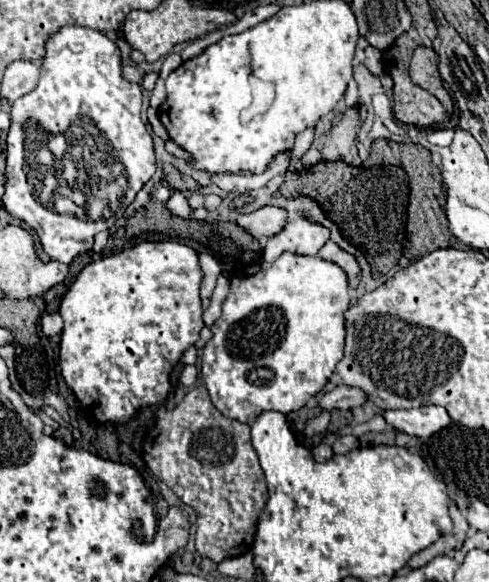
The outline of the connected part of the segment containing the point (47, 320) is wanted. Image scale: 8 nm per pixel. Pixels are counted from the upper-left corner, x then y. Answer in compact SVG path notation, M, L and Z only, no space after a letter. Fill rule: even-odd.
M52 313L52 315L44 315L41 318L40 327L41 331L48 337L60 335L62 333L62 317L58 313Z

